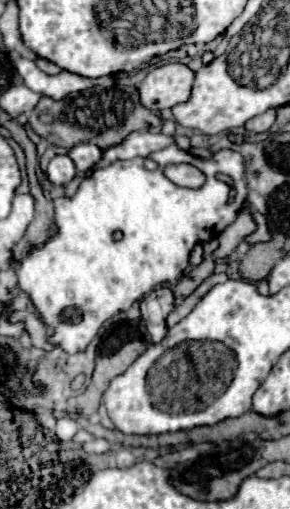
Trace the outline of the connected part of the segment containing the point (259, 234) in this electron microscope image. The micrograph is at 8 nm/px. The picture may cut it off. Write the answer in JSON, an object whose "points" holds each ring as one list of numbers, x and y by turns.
{"points":[[250,209,250,211,252,211,254,221,256,221,256,231,254,231,246,241,248,241,250,245,260,243,260,241,270,241,270,231,268,231,268,227,266,227,266,219,264,219,264,215,258,213,258,211,254,211,254,209]]}

